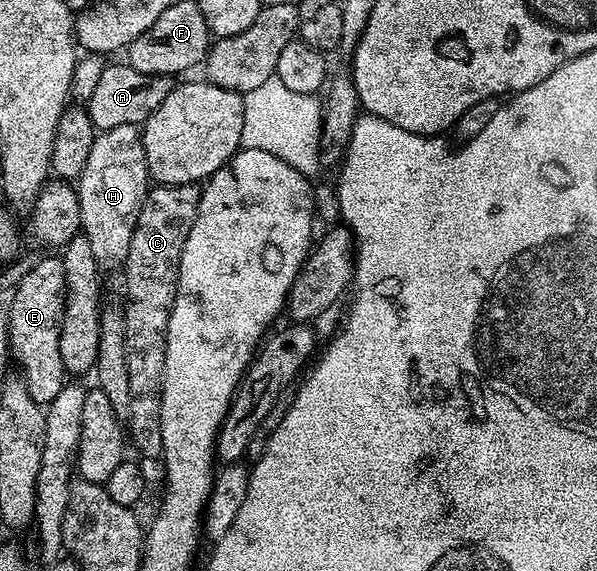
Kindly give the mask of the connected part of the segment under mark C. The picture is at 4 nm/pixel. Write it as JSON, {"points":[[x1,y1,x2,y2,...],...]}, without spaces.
{"points":[[160,185,147,188,132,231,132,243,124,262,126,269,126,313,121,314,126,328,128,384,132,390,132,411,128,422,128,441,146,457,162,456,162,380,166,370,168,319,178,294,178,268,196,211,201,188,192,185]]}

